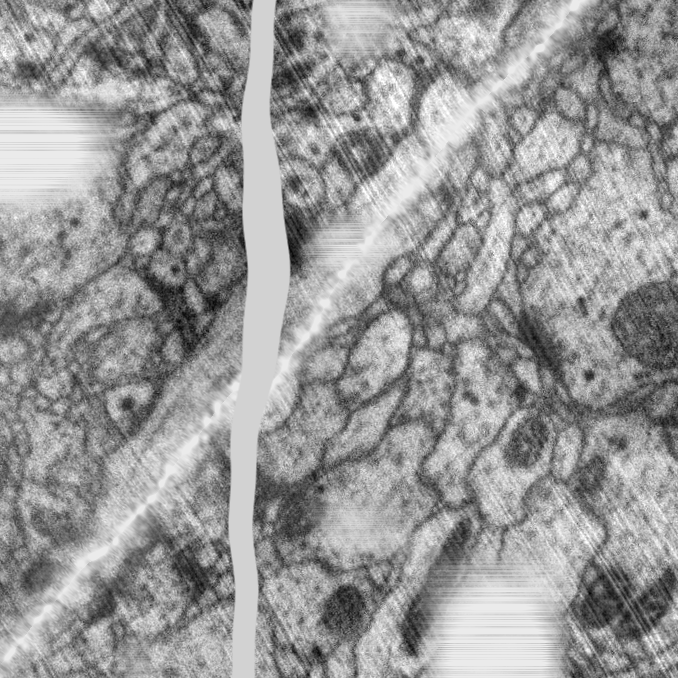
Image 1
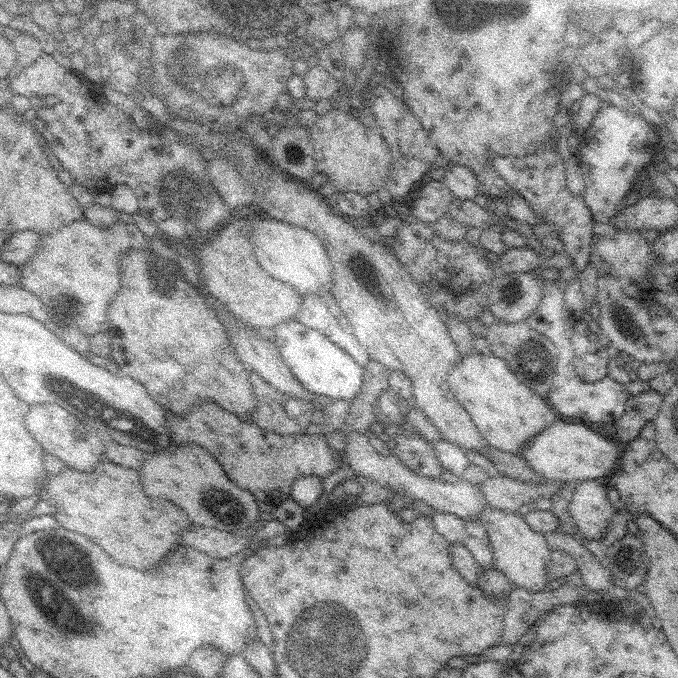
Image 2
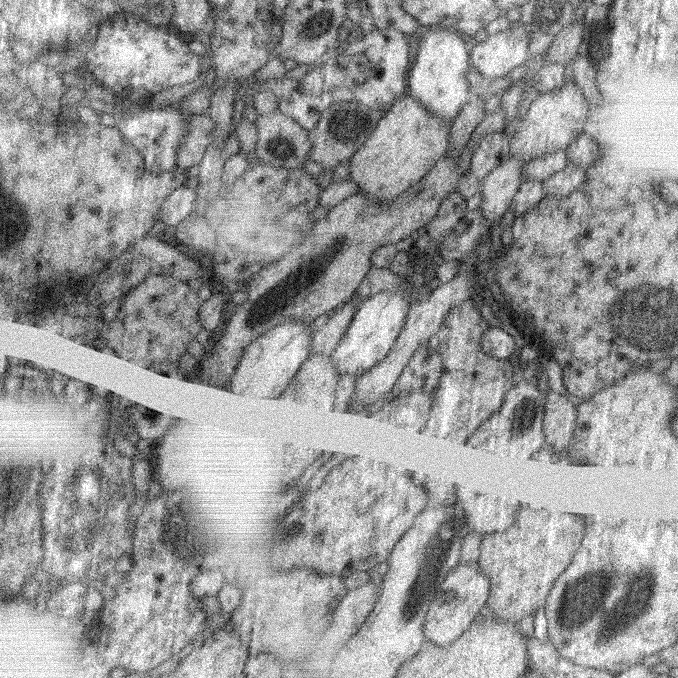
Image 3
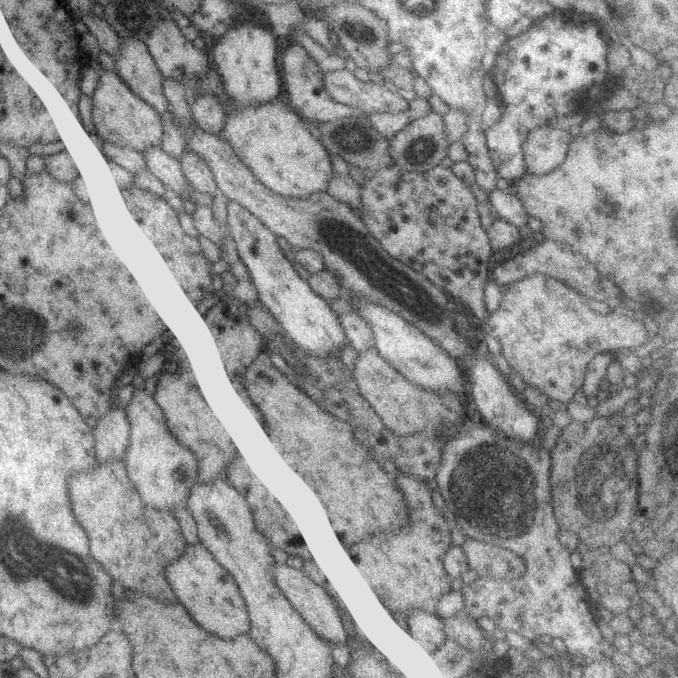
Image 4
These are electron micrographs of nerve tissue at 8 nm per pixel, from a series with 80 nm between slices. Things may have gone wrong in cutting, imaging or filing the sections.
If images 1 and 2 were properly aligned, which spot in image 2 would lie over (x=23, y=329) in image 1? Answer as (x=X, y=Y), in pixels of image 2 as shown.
(x=376, y=55)

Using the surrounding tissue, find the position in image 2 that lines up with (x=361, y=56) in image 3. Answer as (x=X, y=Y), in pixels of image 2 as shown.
(x=602, y=375)

